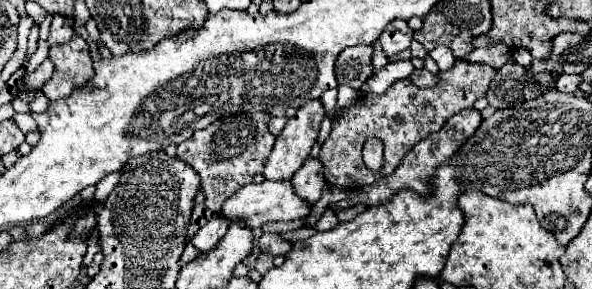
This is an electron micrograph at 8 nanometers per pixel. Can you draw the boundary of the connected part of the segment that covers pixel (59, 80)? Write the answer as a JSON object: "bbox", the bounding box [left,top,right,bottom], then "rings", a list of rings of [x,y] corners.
{"bbox":[42,33,92,101],"rings":[[[78,33],[64,45],[54,45],[48,55],[54,63],[52,79],[42,87],[50,101],[68,97],[76,85],[82,85],[92,75],[90,47]]]}

